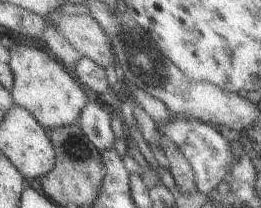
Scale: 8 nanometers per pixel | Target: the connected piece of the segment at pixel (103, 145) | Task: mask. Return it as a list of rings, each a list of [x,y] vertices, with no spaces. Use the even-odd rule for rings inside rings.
[[[88,102],[76,122],[89,143],[94,145],[100,153],[113,148],[115,143],[115,136],[111,129],[111,118],[112,115],[99,107],[96,102]]]

